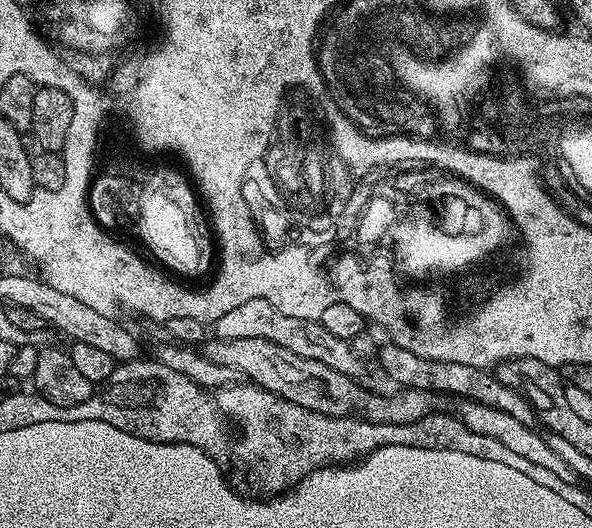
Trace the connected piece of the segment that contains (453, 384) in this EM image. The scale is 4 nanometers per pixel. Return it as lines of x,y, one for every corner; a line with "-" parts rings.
395,344
381,348
380,366
390,381
397,382
395,384
397,387
405,390
425,390
435,396
449,394
452,400
487,404
489,408
498,408
498,412
514,416
514,420
518,420
521,424
530,427
537,425
534,407
522,396
518,396
518,392
506,388
506,384
502,384
502,380
498,380
492,370
473,368
470,364
450,364
446,360
422,358
417,351
407,350

